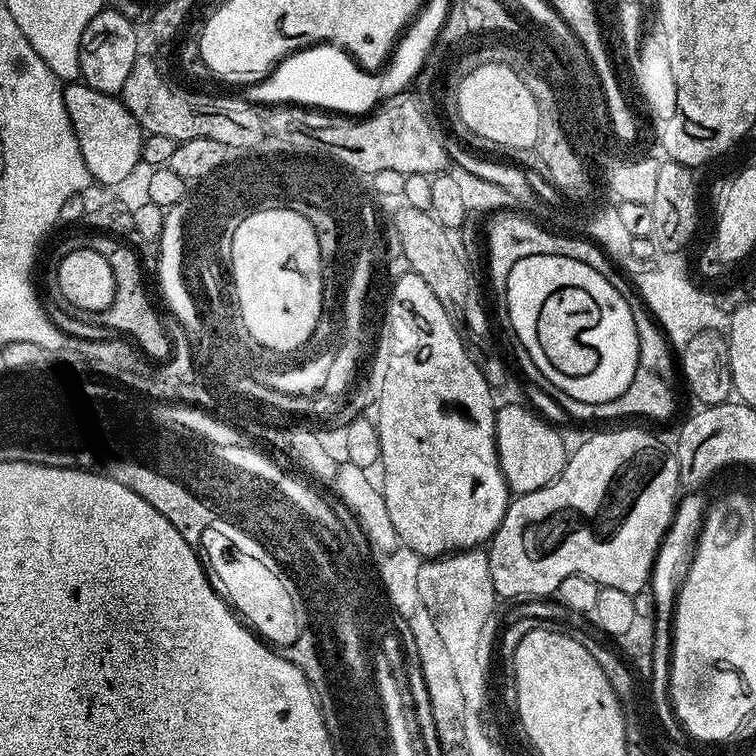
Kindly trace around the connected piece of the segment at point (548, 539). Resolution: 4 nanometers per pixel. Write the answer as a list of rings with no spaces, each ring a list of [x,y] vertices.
[[[620,428],[617,432],[600,432],[592,436],[577,452],[571,453],[570,459],[560,471],[560,477],[552,480],[546,486],[542,486],[533,492],[519,493],[515,498],[509,499],[508,509],[498,526],[498,530],[492,536],[486,551],[490,562],[490,578],[494,582],[494,590],[497,597],[504,596],[511,602],[519,601],[521,598],[548,598],[556,591],[556,587],[562,582],[562,578],[581,576],[590,578],[602,588],[613,588],[614,590],[626,590],[627,592],[640,592],[646,588],[652,575],[652,566],[655,562],[656,552],[668,525],[672,522],[673,512],[676,511],[678,493],[681,491],[680,471],[675,455],[668,452],[648,432],[640,428]]]

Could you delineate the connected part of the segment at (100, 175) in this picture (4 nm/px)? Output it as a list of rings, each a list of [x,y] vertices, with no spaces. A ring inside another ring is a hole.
[[[83,82],[63,85],[66,114],[78,138],[78,150],[86,162],[86,170],[93,181],[100,184],[120,184],[141,163],[145,133],[133,118],[123,99],[107,92],[99,92]]]

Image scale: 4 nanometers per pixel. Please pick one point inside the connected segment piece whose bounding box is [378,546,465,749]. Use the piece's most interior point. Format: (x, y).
(398, 571)

